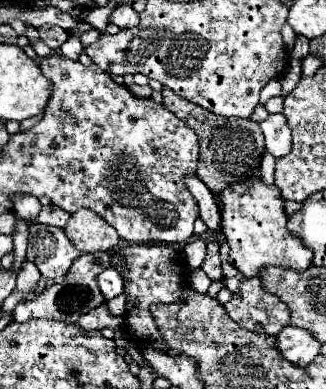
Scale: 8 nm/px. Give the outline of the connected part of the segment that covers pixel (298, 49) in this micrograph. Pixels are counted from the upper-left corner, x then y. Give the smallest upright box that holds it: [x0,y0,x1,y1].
[290,36,310,60]

